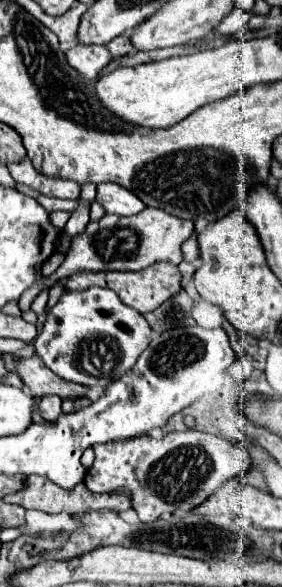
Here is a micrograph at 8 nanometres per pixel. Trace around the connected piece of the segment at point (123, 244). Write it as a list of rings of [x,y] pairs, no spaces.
[[[146,207],[144,211],[132,217],[118,217],[118,215],[104,215],[100,221],[90,221],[86,231],[80,233],[70,249],[66,261],[58,267],[52,277],[44,277],[40,289],[30,289],[24,297],[20,297],[18,305],[20,311],[26,313],[34,301],[34,297],[44,289],[52,287],[58,279],[66,279],[74,273],[100,273],[100,271],[142,271],[154,263],[166,261],[178,265],[182,261],[182,243],[194,233],[194,223],[186,219],[178,219],[162,209]]]

